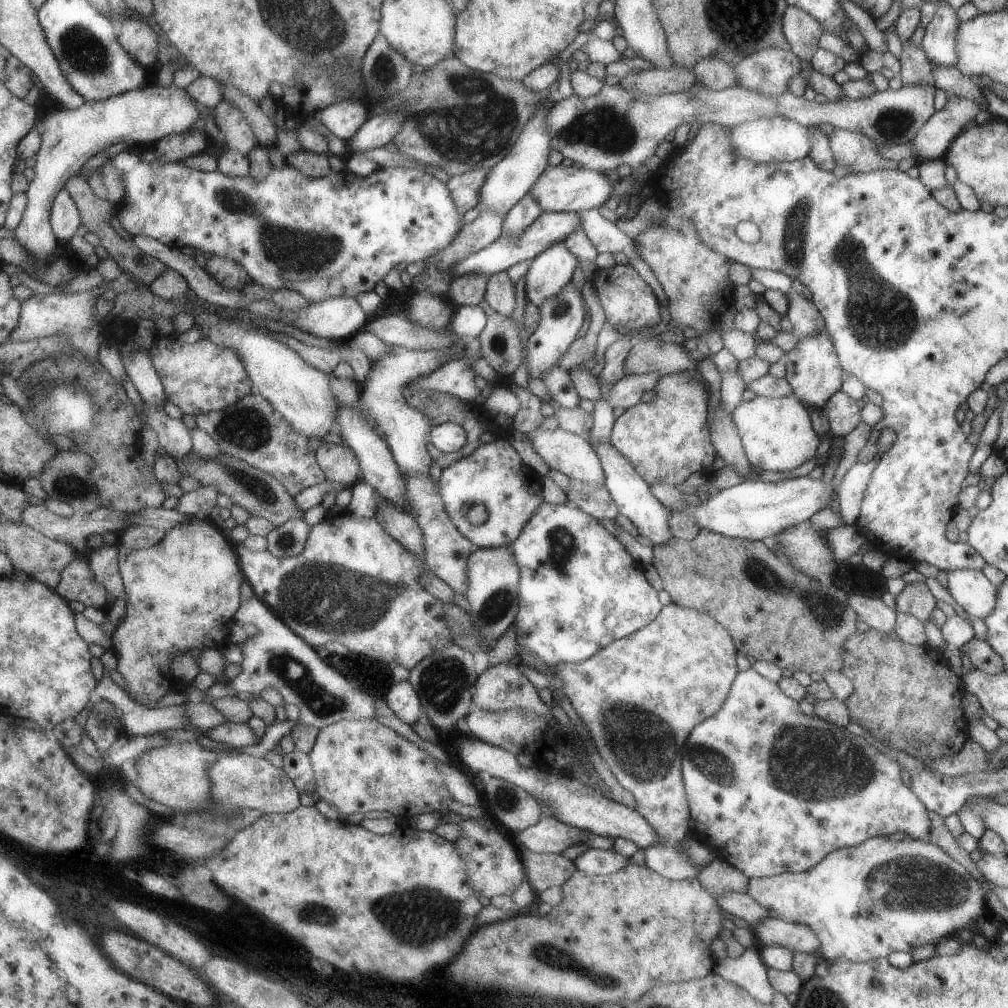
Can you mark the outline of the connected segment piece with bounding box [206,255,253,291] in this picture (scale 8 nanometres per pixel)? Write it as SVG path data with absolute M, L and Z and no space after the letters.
M218 255L210 256L206 265L216 278L220 279L228 288L243 291L246 285L253 281L251 274L245 266L237 260L221 257Z

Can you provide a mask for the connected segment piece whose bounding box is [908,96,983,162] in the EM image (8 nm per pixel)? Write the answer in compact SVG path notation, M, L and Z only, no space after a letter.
M950 97L941 110L936 111L920 129L916 137L908 141L917 150L917 162L945 158L951 142L983 110L977 102L964 97Z

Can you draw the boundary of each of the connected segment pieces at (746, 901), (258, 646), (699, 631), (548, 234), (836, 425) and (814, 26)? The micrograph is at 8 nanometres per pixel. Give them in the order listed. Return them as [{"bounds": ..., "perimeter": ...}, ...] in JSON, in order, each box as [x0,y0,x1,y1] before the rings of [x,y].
[{"bounds":[715,892,770,929],"perimeter":[[[725,892],[716,895],[715,899],[729,917],[744,918],[752,929],[755,928],[755,924],[758,924],[759,920],[770,917],[767,910],[762,908],[762,905],[758,904],[748,893]]]},{"bounds":[206,594,375,757],"perimeter":[[[258,594],[253,596],[248,601],[244,602],[240,611],[237,614],[237,621],[243,625],[255,625],[259,628],[259,633],[250,637],[246,644],[241,644],[239,647],[244,648],[246,652],[246,660],[244,660],[244,672],[242,676],[231,679],[229,683],[219,684],[216,682],[206,692],[212,698],[217,700],[223,699],[225,696],[239,694],[255,694],[260,696],[267,688],[275,688],[280,690],[286,697],[288,704],[295,704],[301,709],[301,716],[298,722],[288,721],[285,724],[273,724],[266,730],[261,738],[261,741],[254,746],[242,746],[238,749],[237,754],[248,754],[251,756],[266,757],[269,752],[276,750],[282,742],[282,738],[289,732],[292,734],[295,726],[298,723],[306,723],[309,725],[324,728],[325,726],[337,723],[342,719],[372,719],[374,716],[375,706],[374,698],[368,692],[362,692],[354,686],[348,684],[348,680],[332,666],[328,664],[326,658],[322,658],[322,652],[315,646],[312,646],[305,638],[302,638],[269,604],[266,604]]]},{"bounds":[552,602,740,881],"perimeter":[[[672,602],[669,605],[663,605],[660,614],[648,626],[637,630],[635,633],[629,634],[624,638],[615,640],[613,643],[601,648],[595,652],[586,661],[579,663],[563,662],[555,664],[552,667],[555,670],[555,675],[563,680],[562,692],[570,700],[577,714],[587,725],[590,738],[599,750],[599,754],[610,767],[610,772],[617,778],[617,782],[621,786],[622,792],[628,790],[635,796],[635,809],[642,818],[658,833],[659,841],[656,844],[645,848],[645,862],[652,870],[658,872],[660,876],[666,877],[673,881],[683,881],[686,879],[697,878],[699,868],[690,860],[690,855],[687,855],[687,850],[683,847],[683,839],[686,838],[687,830],[692,826],[691,810],[687,799],[685,784],[681,773],[681,762],[683,759],[684,744],[690,736],[690,732],[694,730],[696,724],[700,724],[703,720],[714,716],[720,707],[726,702],[728,693],[730,692],[732,683],[740,672],[737,667],[737,654],[739,650],[736,648],[735,642],[731,634],[719,622],[716,622],[711,616],[706,613],[681,607]]]},{"bounds":[451,212,583,280],"perimeter":[[[543,212],[536,220],[520,235],[517,239],[508,237],[502,234],[492,244],[486,248],[472,253],[470,256],[459,260],[457,264],[451,269],[453,280],[458,275],[465,275],[470,273],[484,273],[490,276],[491,274],[509,269],[517,262],[531,259],[533,260],[539,254],[542,254],[550,246],[556,243],[564,243],[566,238],[576,232],[576,230],[583,229],[583,222],[581,221],[581,214],[579,212]]]},{"bounds":[825,390,861,438],"perimeter":[[[841,390],[835,392],[826,403],[825,415],[829,418],[831,438],[842,437],[860,424],[861,408],[856,401]]]},{"bounds":[783,5,823,64],"perimeter":[[[788,5],[783,14],[783,31],[791,49],[808,64],[819,48],[823,26],[804,9]]]}]

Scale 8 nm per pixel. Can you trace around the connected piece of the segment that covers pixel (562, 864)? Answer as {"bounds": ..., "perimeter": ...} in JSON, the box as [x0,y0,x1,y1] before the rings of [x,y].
{"bounds":[519,848,576,894],"perimeter":[[[519,848],[523,865],[526,868],[526,879],[530,886],[539,894],[550,887],[562,887],[563,884],[576,872],[573,860],[567,859],[558,853],[537,853],[526,848]]]}

